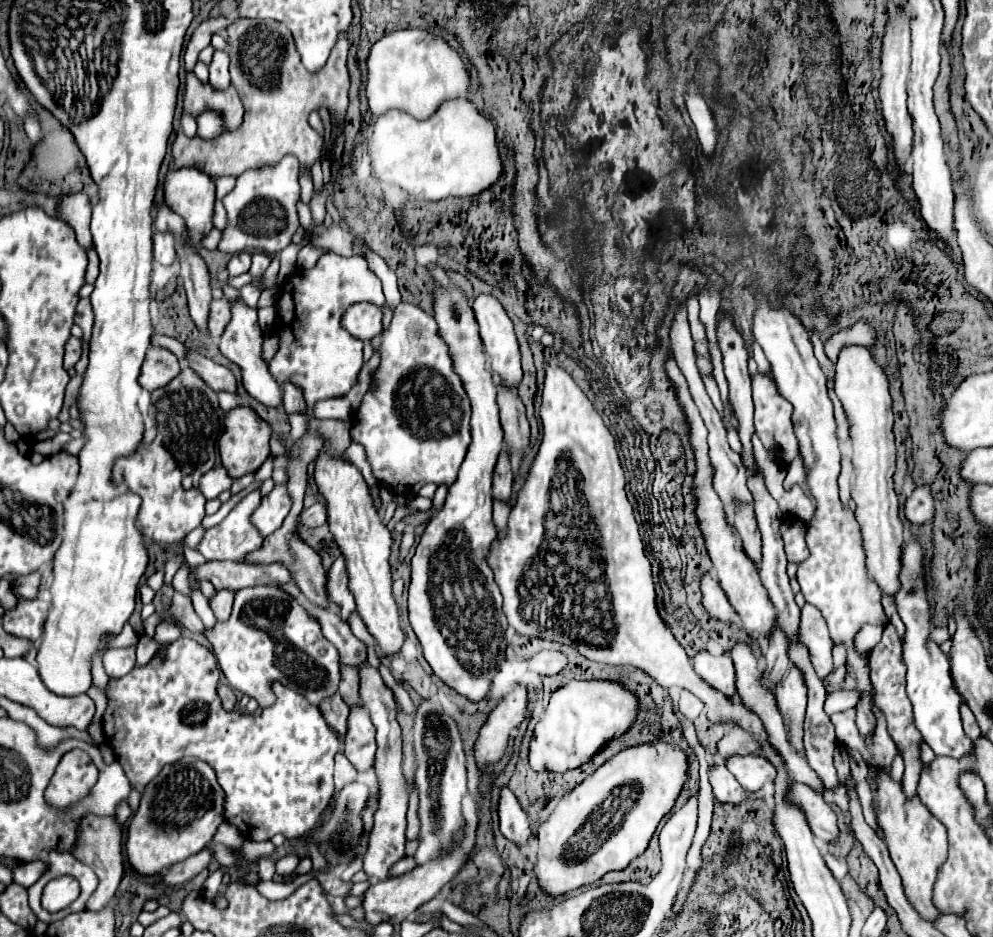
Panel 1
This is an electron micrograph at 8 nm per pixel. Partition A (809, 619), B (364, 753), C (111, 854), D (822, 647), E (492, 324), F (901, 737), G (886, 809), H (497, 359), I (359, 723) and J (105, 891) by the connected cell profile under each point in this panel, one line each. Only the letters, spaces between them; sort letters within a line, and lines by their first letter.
A D
B I
C J
E H
F
G

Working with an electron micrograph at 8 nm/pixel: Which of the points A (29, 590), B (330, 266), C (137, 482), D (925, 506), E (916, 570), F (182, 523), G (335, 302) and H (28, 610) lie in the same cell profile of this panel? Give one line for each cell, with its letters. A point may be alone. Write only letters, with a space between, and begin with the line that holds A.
A
B G
C F
D
E
H

